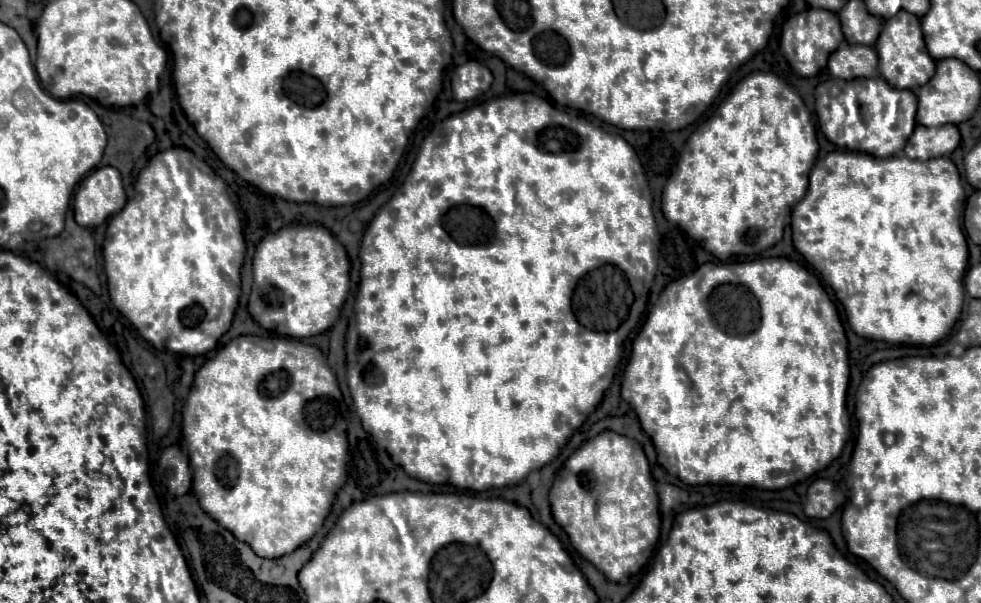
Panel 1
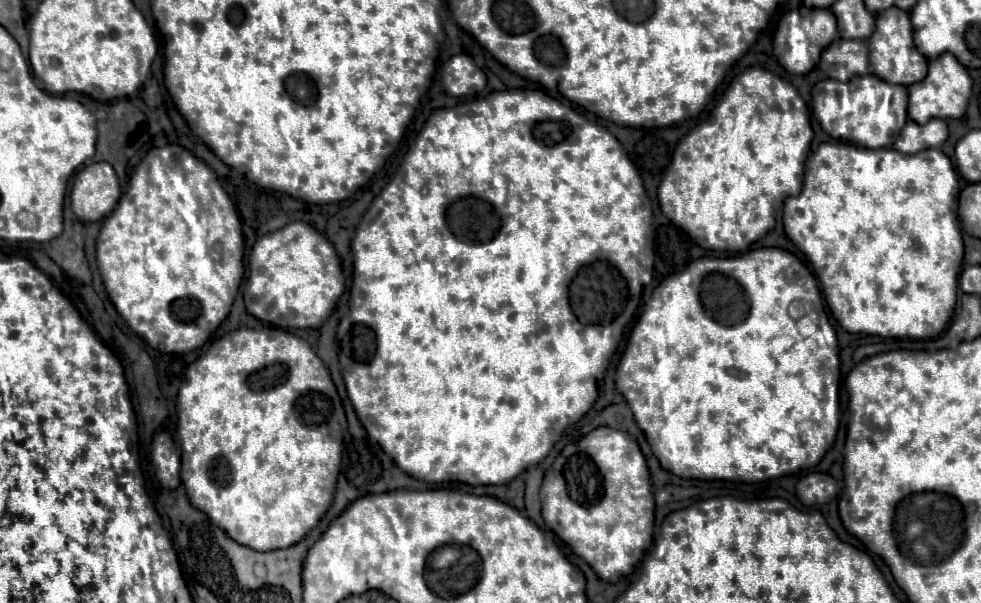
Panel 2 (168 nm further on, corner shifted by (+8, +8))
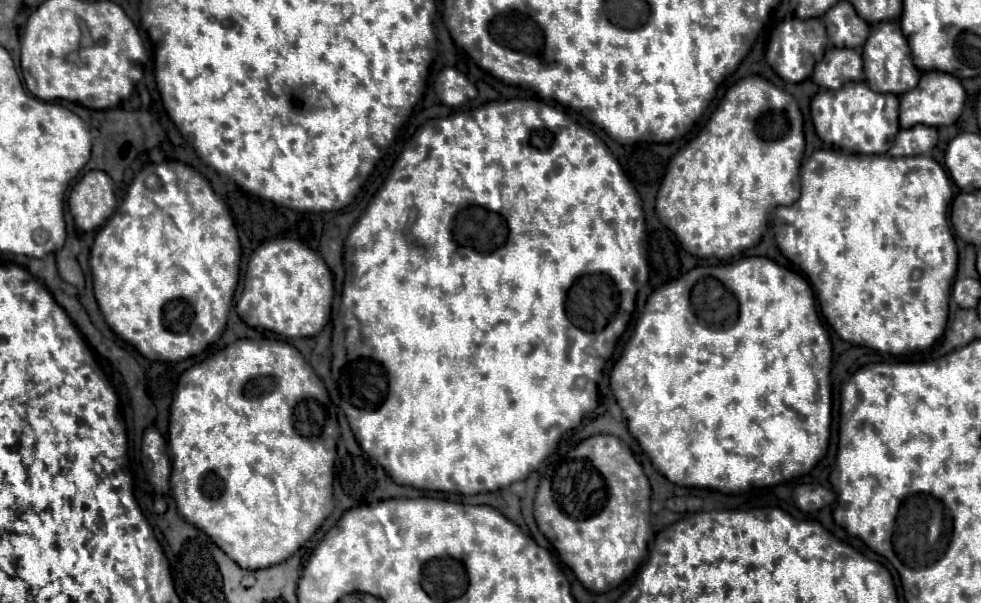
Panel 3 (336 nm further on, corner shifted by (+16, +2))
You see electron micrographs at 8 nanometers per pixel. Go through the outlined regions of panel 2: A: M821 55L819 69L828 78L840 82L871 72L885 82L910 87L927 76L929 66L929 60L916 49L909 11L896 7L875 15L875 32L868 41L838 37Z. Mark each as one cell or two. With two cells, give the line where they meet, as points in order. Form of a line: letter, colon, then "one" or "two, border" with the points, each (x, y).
A: two, border (867, 41), (868, 56), (870, 71)

